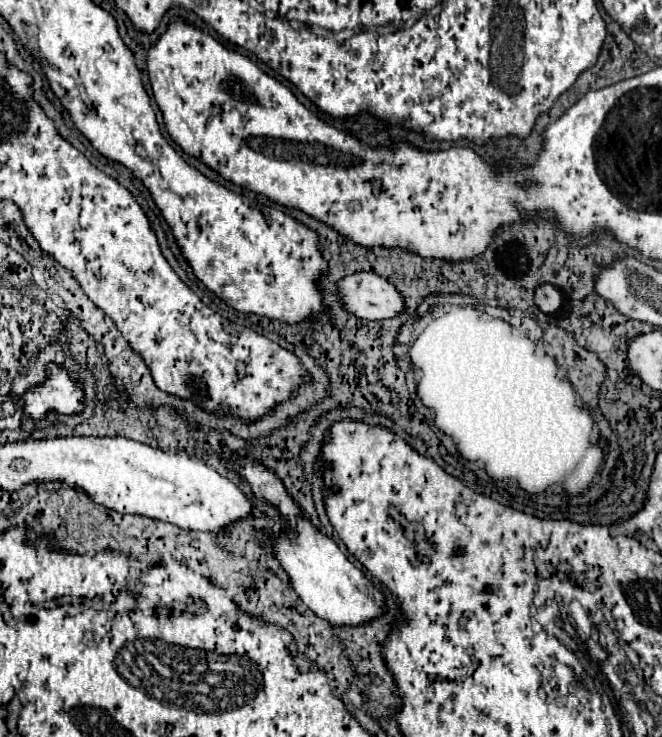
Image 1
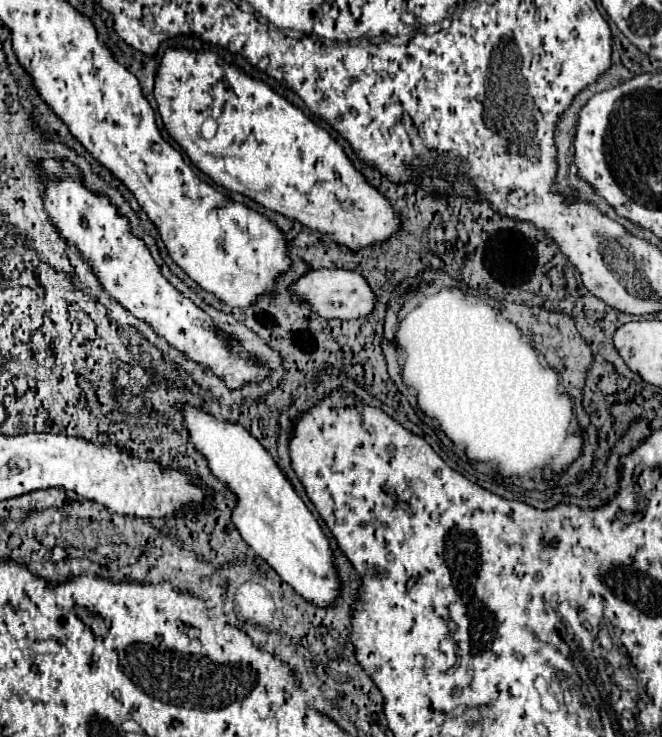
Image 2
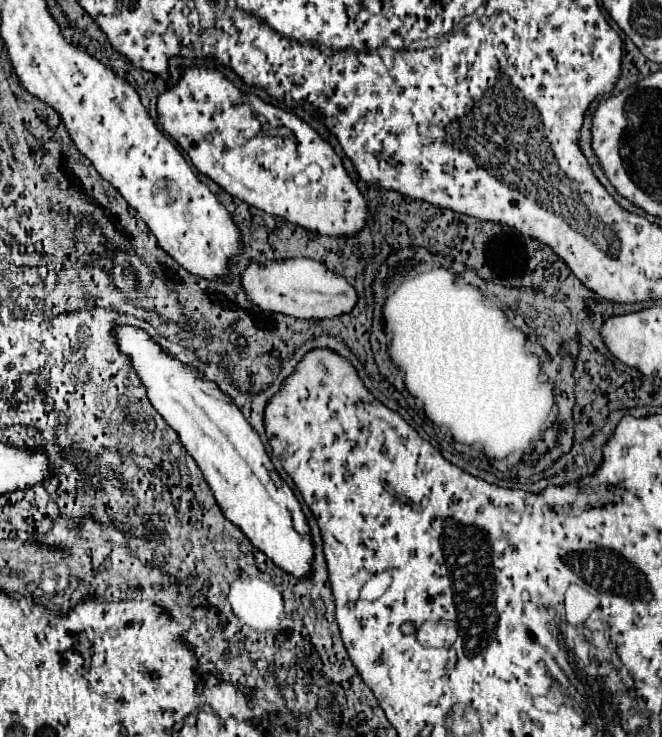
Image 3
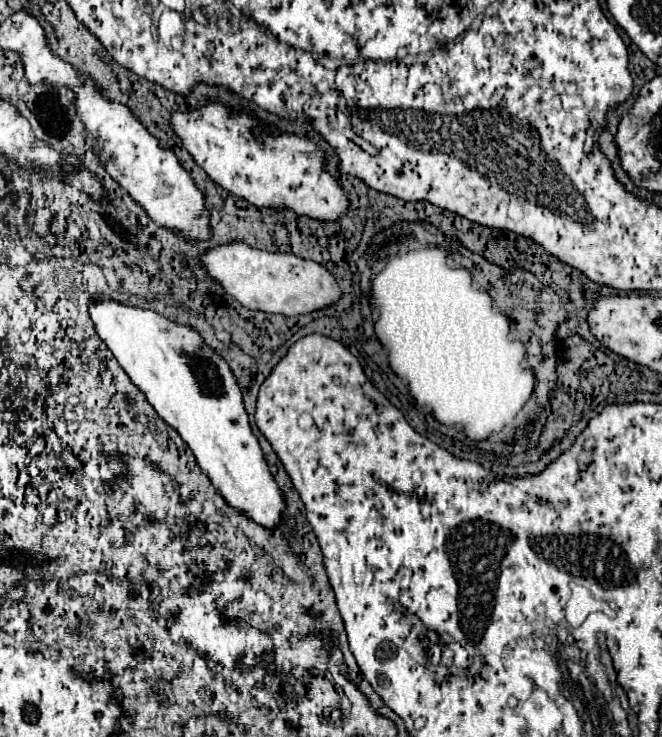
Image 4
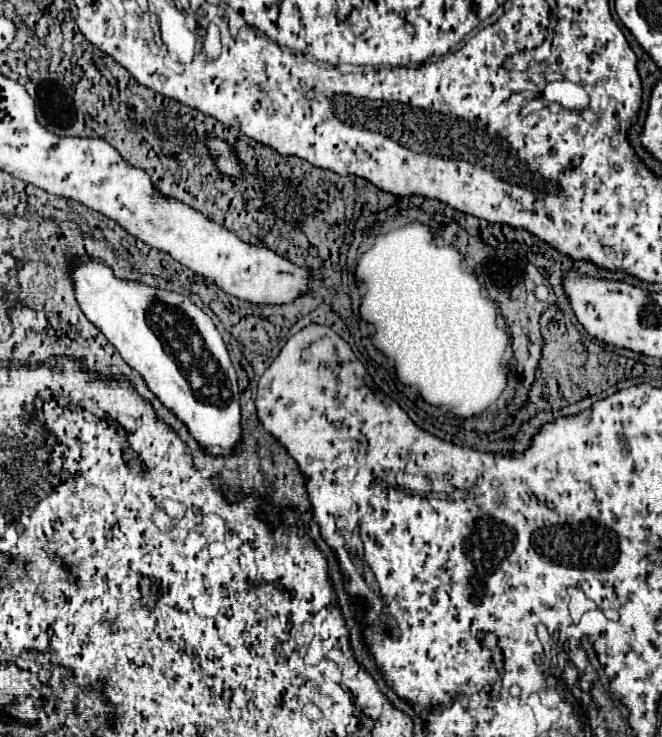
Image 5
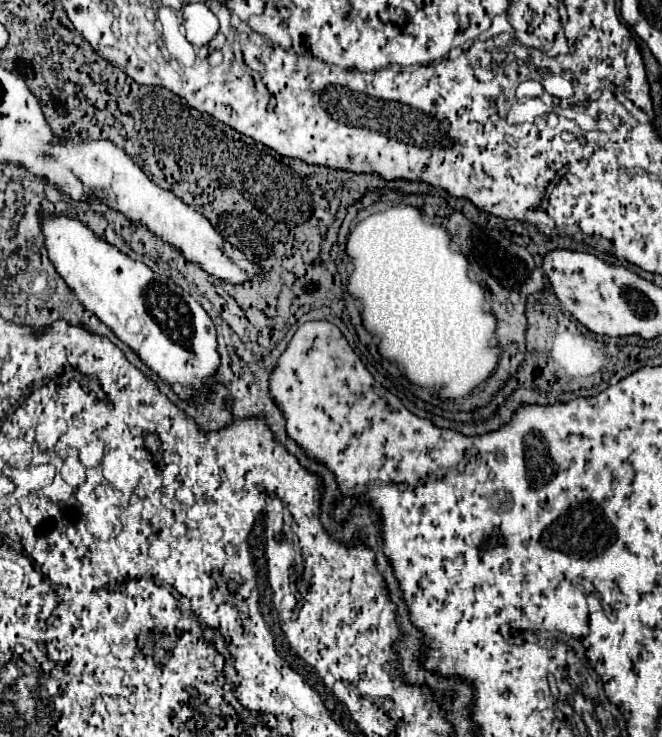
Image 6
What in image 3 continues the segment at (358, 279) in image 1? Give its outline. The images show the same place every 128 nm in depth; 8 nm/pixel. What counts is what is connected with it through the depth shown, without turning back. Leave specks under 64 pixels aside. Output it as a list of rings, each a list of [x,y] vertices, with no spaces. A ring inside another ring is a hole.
[[[288,258],[288,260],[268,260],[264,264],[252,262],[240,274],[240,284],[246,298],[262,310],[280,312],[294,318],[332,318],[348,314],[356,304],[354,288],[338,274],[330,272],[322,262],[312,258]]]

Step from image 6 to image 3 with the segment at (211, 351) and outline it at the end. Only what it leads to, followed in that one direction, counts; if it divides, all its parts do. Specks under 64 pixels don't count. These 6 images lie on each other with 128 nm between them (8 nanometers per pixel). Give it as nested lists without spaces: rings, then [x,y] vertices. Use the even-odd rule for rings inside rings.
[[[114,326],[120,354],[128,356],[132,368],[146,388],[156,412],[176,430],[186,452],[200,466],[224,516],[236,524],[250,542],[260,548],[276,566],[296,578],[310,574],[314,558],[306,516],[292,488],[280,478],[264,444],[240,408],[220,390],[214,380],[204,378],[194,366],[186,366],[168,354],[150,334],[136,326]]]

